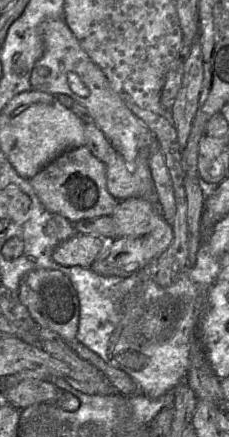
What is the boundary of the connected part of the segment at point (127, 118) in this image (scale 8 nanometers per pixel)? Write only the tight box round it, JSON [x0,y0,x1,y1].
[31,19,176,223]

